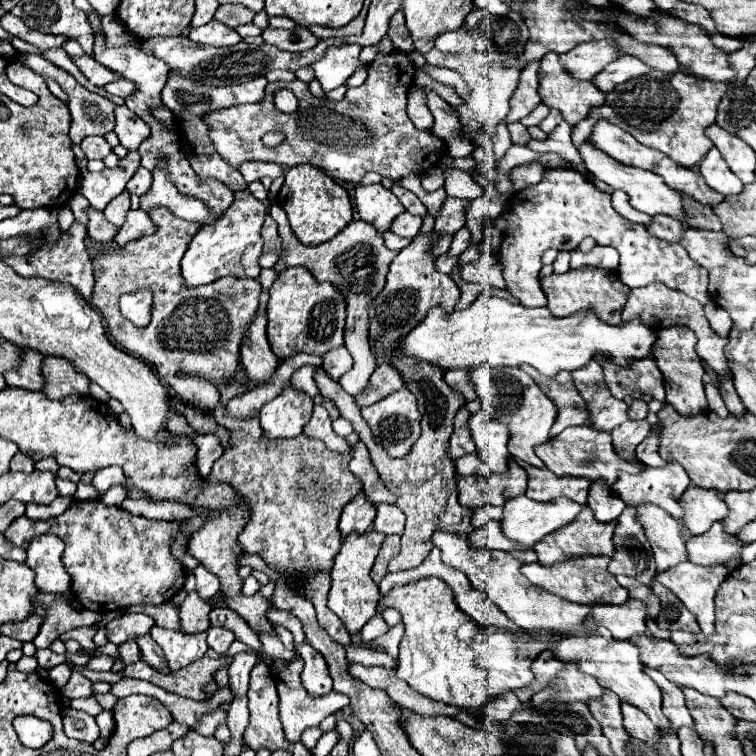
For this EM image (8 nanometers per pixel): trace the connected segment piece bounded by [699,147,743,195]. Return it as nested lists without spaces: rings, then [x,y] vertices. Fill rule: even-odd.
[[[713,147],[705,155],[705,159],[699,165],[699,173],[705,177],[705,183],[719,191],[721,195],[737,195],[743,189],[743,183],[735,177],[735,173],[727,167],[721,153]]]

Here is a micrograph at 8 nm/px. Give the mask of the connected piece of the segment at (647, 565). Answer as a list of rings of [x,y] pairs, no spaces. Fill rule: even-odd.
[[[621,515],[613,535],[615,555],[609,563],[609,573],[629,575],[645,585],[655,579],[655,561],[651,545],[645,537],[645,529],[637,521],[637,515]]]

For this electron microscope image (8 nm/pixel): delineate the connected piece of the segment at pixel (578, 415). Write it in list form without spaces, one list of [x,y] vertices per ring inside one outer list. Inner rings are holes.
[[[523,365],[525,373],[529,373],[537,385],[557,403],[559,415],[555,425],[551,427],[551,437],[557,437],[563,429],[575,427],[575,425],[591,425],[589,421],[589,409],[585,405],[585,399],[581,393],[577,393],[577,387],[573,383],[571,373],[557,373],[557,377],[545,377],[537,373],[533,367]]]

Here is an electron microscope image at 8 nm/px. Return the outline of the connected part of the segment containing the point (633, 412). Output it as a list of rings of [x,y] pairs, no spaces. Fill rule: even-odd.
[[[641,399],[633,401],[633,403],[629,405],[629,417],[631,417],[631,419],[645,419],[645,417],[647,417],[647,403],[641,401]]]

